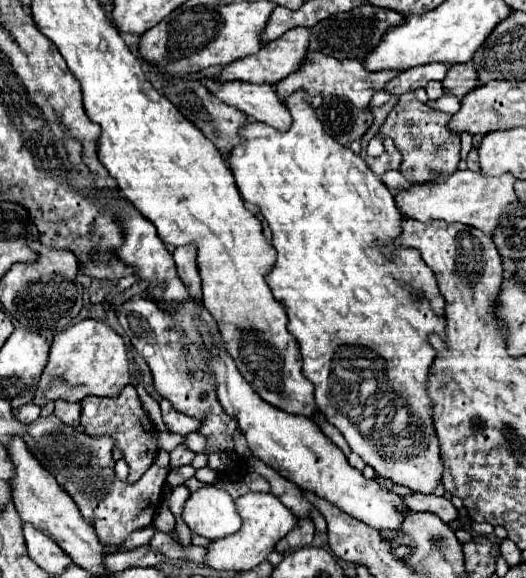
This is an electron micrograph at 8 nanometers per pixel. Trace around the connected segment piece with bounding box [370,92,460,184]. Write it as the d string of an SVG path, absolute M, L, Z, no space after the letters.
M406 92L406 94L400 96L398 104L388 114L384 126L380 128L376 138L370 140L370 144L380 146L382 138L390 136L396 142L396 148L402 154L402 164L400 164L398 170L404 174L404 178L408 182L424 184L432 176L452 174L458 168L458 162L460 162L460 136L452 134L448 130L448 120L450 118L452 118L450 114L444 114L440 110L434 110L434 108L422 104L414 96L414 92Z

